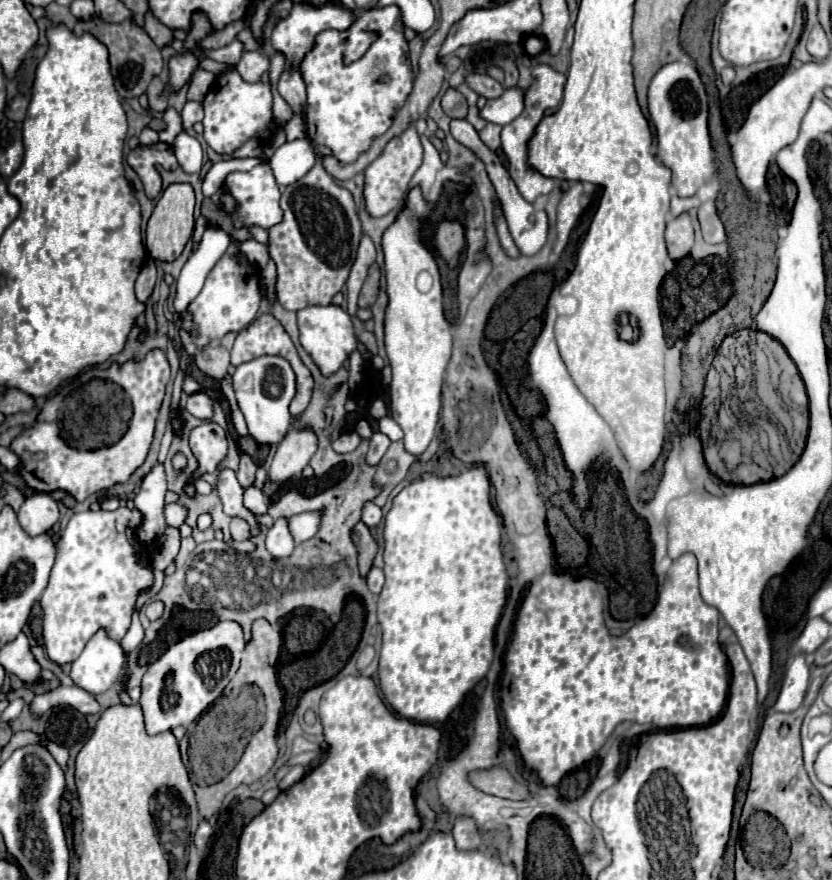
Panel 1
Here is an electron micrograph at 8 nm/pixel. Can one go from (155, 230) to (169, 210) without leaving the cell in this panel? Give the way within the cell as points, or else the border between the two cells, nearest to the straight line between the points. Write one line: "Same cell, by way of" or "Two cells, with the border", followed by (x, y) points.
Same cell, by way of (167, 223)

